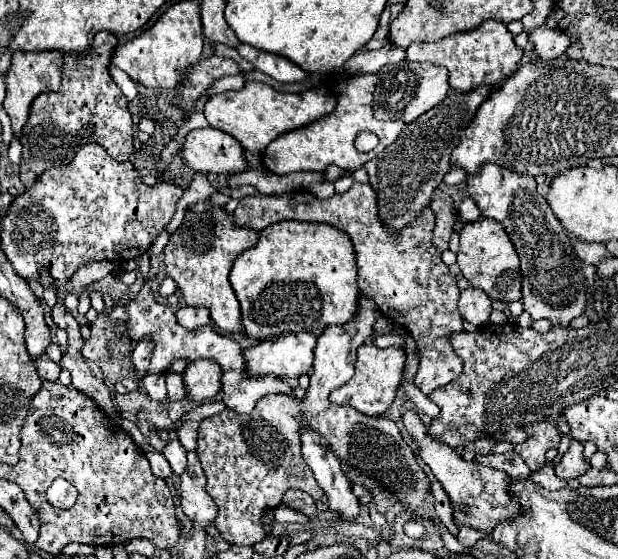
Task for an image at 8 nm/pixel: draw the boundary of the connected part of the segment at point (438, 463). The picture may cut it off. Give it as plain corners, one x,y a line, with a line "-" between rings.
407,410
401,416
401,420
409,436
419,446
417,456
431,468
435,478
441,482
443,490
449,494
455,522
463,522
465,526
477,526
481,530
491,530
495,522
501,522
503,518
513,518
517,514
517,502
507,494
507,482
511,482
511,478
503,470
491,470
475,460
473,462
463,460
463,456
455,448
431,436
429,428
421,422
421,418
413,410

